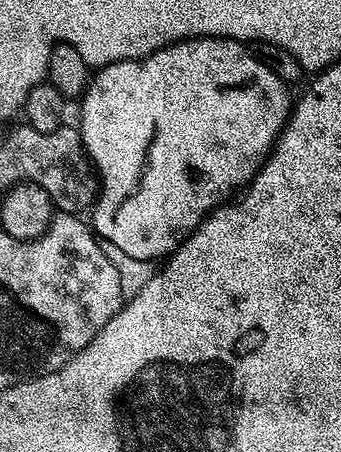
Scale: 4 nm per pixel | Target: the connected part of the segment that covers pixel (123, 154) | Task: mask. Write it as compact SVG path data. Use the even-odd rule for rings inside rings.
M182 39L179 43L162 47L160 51L148 53L144 59L117 59L108 67L98 68L90 76L87 90L81 96L83 112L79 115L79 123L77 122L77 130L83 136L87 157L97 172L99 188L93 210L90 212L91 219L89 218L96 236L103 243L117 245L121 253L129 253L129 257L138 259L159 261L176 251L215 208L223 206L234 196L231 194L238 187L246 188L267 162L267 156L275 148L284 125L291 118L293 95L291 99L287 91L290 91L288 84L284 83L281 77L277 77L277 73L273 73L269 65L261 62L254 50L249 49L248 44L237 39Z

